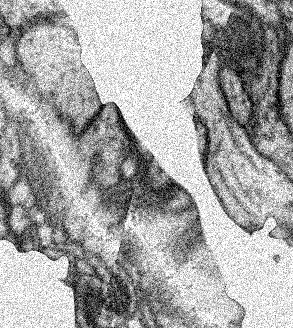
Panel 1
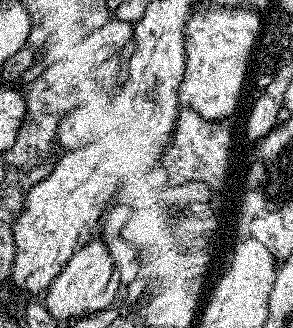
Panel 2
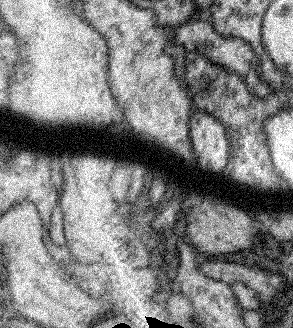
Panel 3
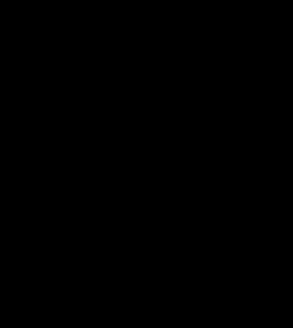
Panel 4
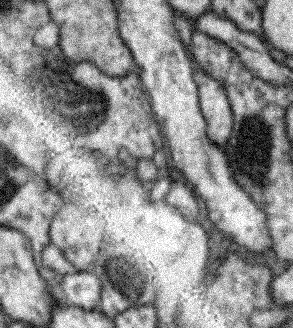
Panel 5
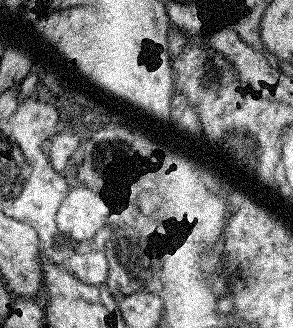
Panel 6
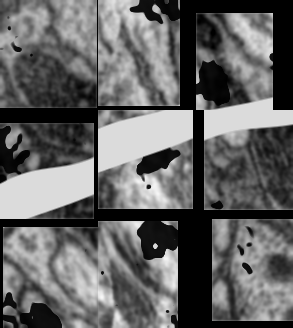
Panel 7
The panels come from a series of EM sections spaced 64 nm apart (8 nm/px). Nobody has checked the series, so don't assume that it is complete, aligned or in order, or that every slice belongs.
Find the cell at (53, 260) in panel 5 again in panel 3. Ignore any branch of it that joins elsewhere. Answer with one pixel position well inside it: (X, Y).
(56, 233)

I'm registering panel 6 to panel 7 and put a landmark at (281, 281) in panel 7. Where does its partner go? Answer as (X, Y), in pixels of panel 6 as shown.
(282, 249)

